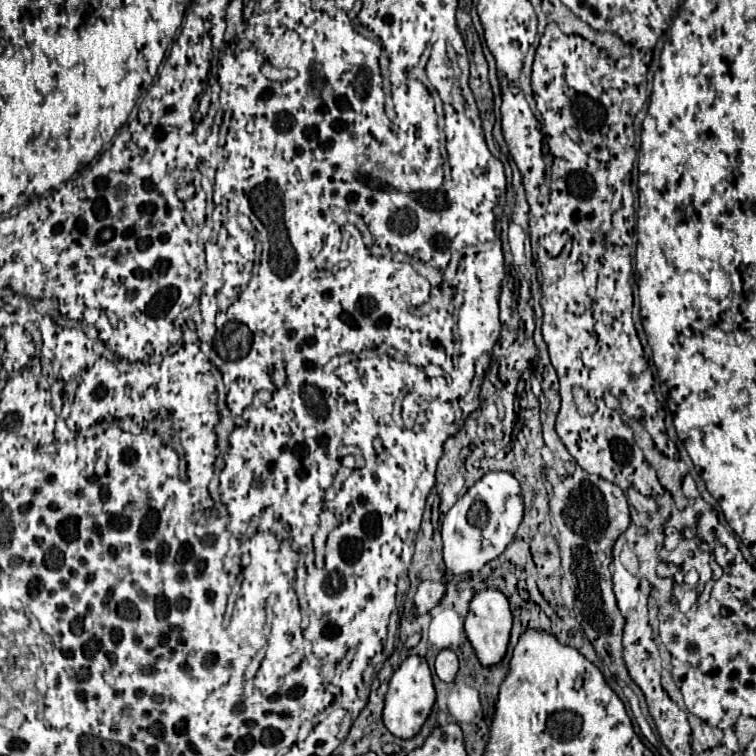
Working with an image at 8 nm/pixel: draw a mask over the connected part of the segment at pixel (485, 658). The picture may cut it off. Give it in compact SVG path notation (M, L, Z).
M493 588L475 592L475 596L469 604L467 618L465 618L465 634L471 642L471 646L475 648L475 654L479 656L481 664L497 664L505 656L509 632L511 632L511 610L509 610L507 596Z

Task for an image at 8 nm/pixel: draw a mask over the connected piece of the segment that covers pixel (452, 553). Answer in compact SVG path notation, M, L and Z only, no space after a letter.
M489 472L479 482L475 482L443 518L441 536L445 574L439 580L423 580L417 586L413 598L415 616L427 616L437 604L441 604L441 600L447 596L443 592L447 592L449 578L481 570L487 562L497 558L513 540L521 518L523 500L519 498L519 482L511 472Z

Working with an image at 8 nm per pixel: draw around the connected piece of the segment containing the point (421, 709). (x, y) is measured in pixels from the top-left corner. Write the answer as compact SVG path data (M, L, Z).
M409 656L407 660L401 662L401 666L389 680L389 688L385 694L385 708L383 708L383 724L397 738L413 738L427 720L433 702L435 702L435 688L425 658Z

